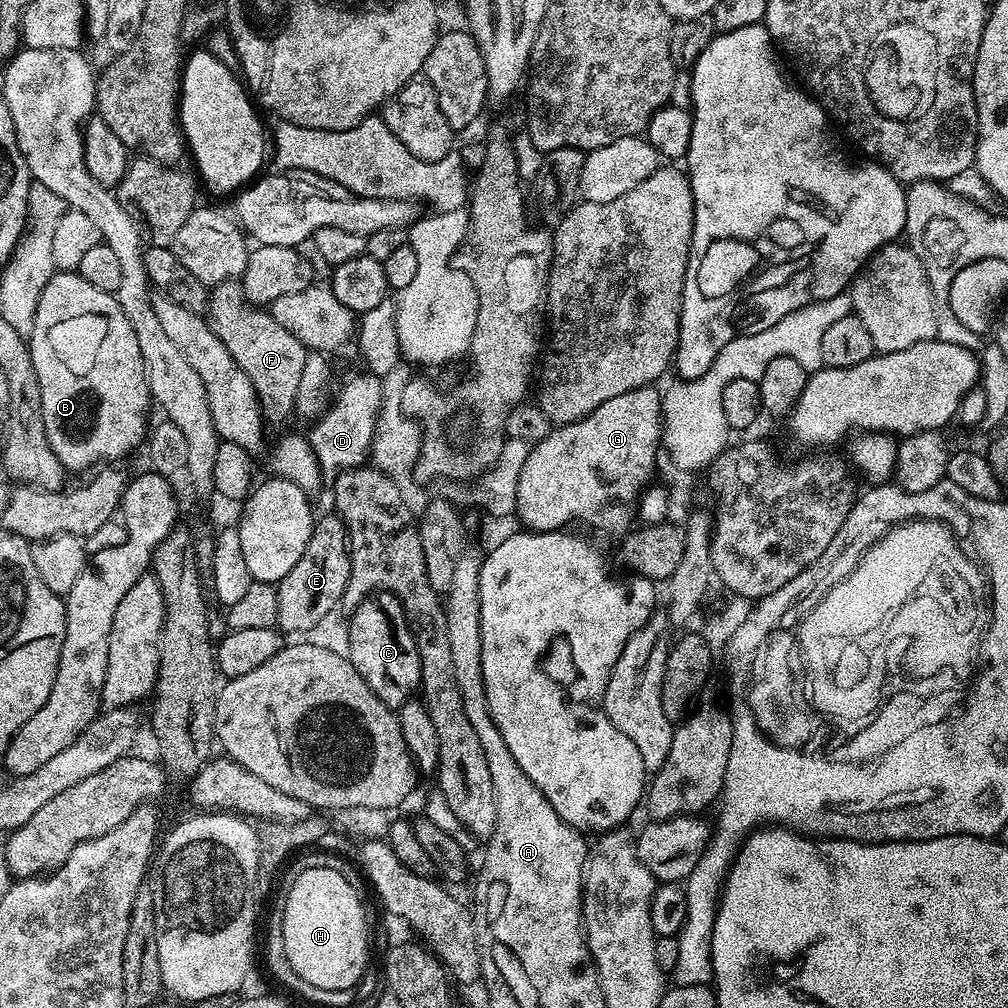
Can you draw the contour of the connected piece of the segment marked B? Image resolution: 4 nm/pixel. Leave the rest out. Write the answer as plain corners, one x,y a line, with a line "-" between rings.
57,270
38,298
30,347
38,390
42,394
42,422
46,426
46,438
50,450
58,454
58,462
62,462
65,470
80,472
91,464
116,462
112,460
122,459
131,448
145,443
150,428
148,379
134,326
130,326
126,314
122,314
122,306
118,306
113,293
90,286
90,282
75,270

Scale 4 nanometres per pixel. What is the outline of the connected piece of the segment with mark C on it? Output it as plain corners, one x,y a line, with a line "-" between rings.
377,590
371,596
366,597
358,607
351,613
352,621
348,624
348,649
346,655
352,661
352,665
362,674
366,686
378,694
378,698
386,707
399,710
399,708
410,699
420,688
420,659
416,649
416,639
408,625
408,619
404,613
404,608
392,592

